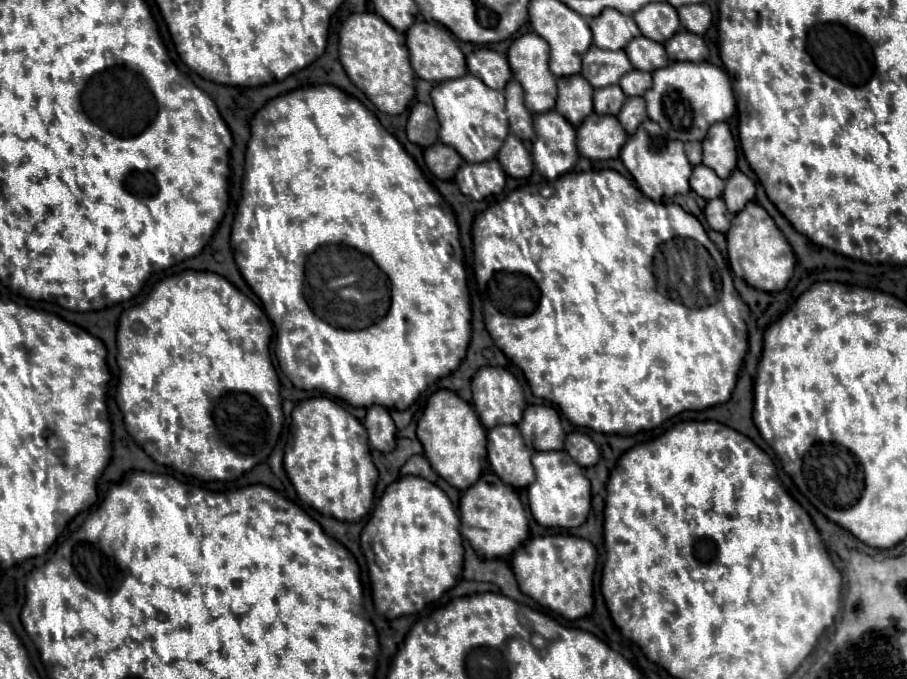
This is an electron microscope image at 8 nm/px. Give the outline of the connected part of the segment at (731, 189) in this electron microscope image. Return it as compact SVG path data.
M738 168L732 170L732 174L726 178L726 190L724 190L724 202L732 214L740 212L750 200L754 200L754 182L742 174Z

